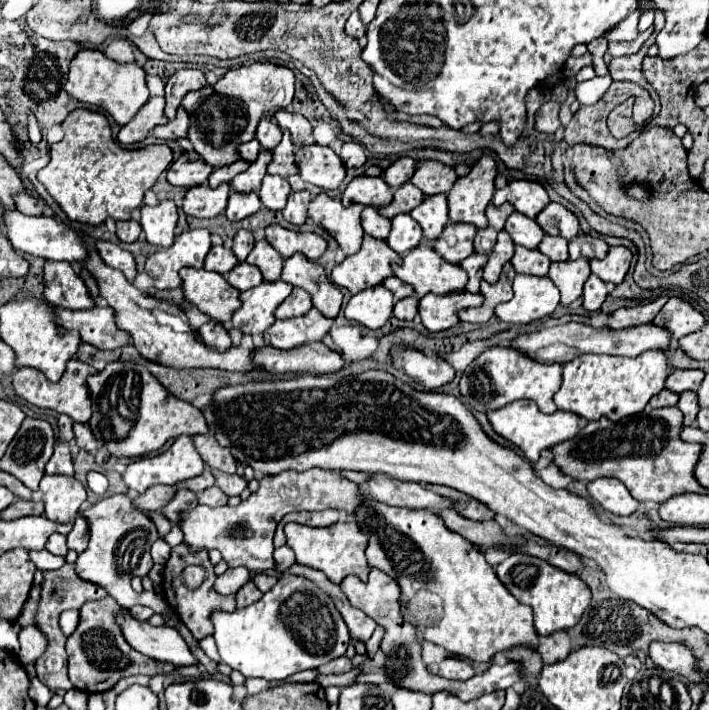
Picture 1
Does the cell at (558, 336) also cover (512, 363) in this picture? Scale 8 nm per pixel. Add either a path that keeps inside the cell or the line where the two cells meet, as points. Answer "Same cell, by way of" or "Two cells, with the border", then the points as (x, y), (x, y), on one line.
Two cells, with the border (509, 346), (513, 351), (518, 351), (523, 357), (532, 359), (535, 363), (563, 365)

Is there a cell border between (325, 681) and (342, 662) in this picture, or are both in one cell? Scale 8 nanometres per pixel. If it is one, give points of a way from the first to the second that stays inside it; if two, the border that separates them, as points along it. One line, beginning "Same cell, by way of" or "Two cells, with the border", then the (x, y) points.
Two cells, with the border (319, 673), (323, 675), (345, 674), (353, 670), (353, 667)

